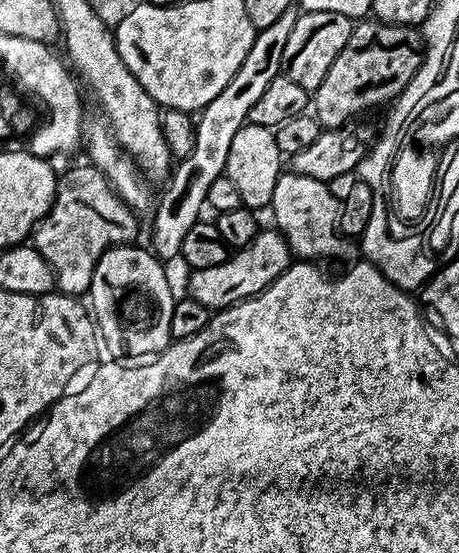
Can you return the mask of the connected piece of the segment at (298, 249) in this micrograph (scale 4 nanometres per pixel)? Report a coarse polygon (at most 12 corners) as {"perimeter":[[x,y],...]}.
{"perimeter":[[281,172],[270,214],[300,259],[352,263],[327,181]]}

